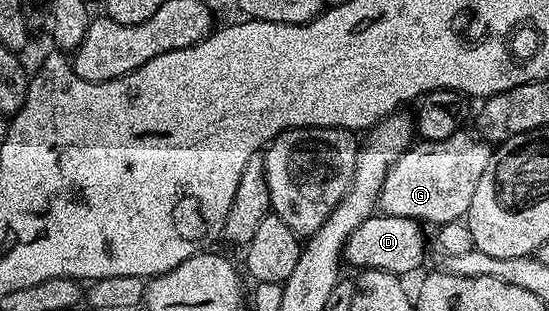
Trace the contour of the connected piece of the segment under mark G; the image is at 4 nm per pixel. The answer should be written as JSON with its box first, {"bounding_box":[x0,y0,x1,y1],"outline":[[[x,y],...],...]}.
{"bounding_box":[377,130,493,226],"outline":[[[460,130],[447,140],[423,140],[403,152],[395,160],[379,192],[377,206],[382,215],[413,218],[432,226],[463,220],[471,211],[477,182],[481,182],[481,174],[485,174],[493,151],[488,141],[475,136]]]}

